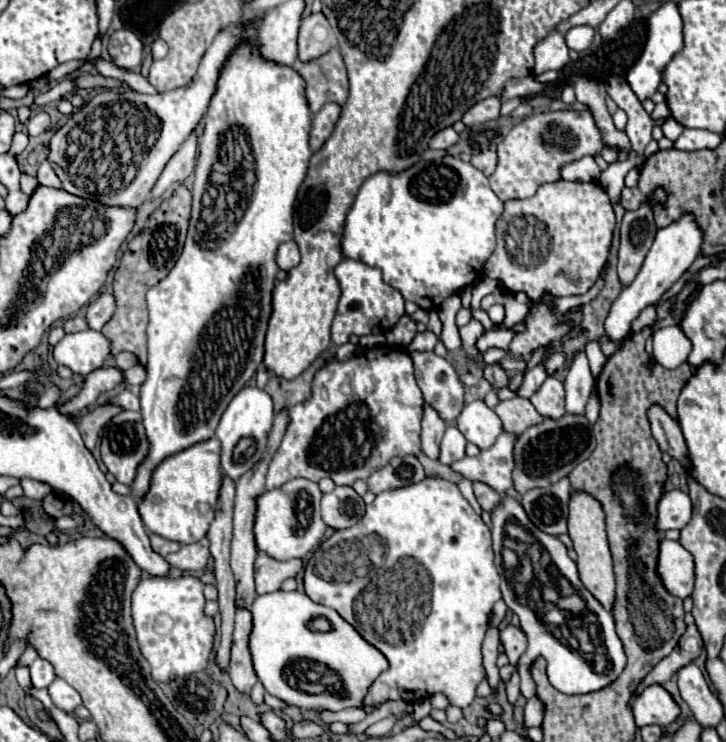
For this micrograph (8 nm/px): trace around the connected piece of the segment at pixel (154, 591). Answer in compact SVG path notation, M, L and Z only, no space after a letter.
M145 576L139 586L133 592L133 628L137 634L139 650L145 656L145 660L151 666L151 676L159 684L167 684L171 680L186 678L193 672L205 672L209 654L213 650L213 636L215 636L215 622L205 612L205 596L203 596L203 584L193 576L181 576L181 578L155 578Z

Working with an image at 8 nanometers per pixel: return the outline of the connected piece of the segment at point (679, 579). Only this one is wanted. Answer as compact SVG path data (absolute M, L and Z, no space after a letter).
M661 538L657 570L665 588L673 596L677 598L691 596L695 584L695 562L693 556L679 542Z

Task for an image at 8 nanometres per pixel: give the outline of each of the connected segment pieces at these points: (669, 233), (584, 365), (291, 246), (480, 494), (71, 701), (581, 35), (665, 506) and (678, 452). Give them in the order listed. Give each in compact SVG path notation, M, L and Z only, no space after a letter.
M691 214L683 216L681 220L673 222L667 228L661 228L655 236L655 242L651 246L651 250L645 256L645 262L639 270L639 274L635 276L635 280L629 286L623 286L621 294L617 296L617 300L613 302L607 318L605 318L605 336L611 342L621 342L625 336L631 334L631 324L633 320L647 308L647 306L657 306L661 296L687 272L687 268L695 262L695 258L699 256L701 250L701 242L703 242L703 232L699 230L699 226L695 224L695 218Z
M577 352L565 380L569 414L585 414L585 404L591 398L593 386L595 386L595 378L591 376L587 356L583 352Z
M291 240L291 242L285 242L279 246L279 252L277 252L277 264L281 270L289 270L293 266L299 264L299 248L297 244Z
M473 482L473 490L475 490L475 496L477 496L481 508L487 510L487 512L491 512L493 506L497 506L499 500L501 500L501 496L483 482Z
M55 678L53 684L49 684L47 692L49 692L53 704L59 710L63 710L63 712L69 712L71 714L81 704L79 692L73 686L69 686L65 680L61 680L61 678Z
M573 26L567 34L565 34L565 42L571 50L575 52L583 52L591 46L593 42L593 34L595 30L591 26Z
M665 492L657 508L657 530L665 532L671 528L683 528L691 520L691 500L685 492Z
M657 404L649 408L649 422L651 422L653 438L659 442L661 450L671 454L673 458L677 458L683 464L683 468L689 468L687 444L685 444L685 438L683 438L679 424L673 418L669 418L665 414L665 410L659 408Z

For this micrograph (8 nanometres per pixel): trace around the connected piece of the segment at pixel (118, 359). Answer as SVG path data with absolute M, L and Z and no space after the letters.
M121 352L115 357L116 366L123 372L127 371L129 368L135 366L135 356L130 352Z

